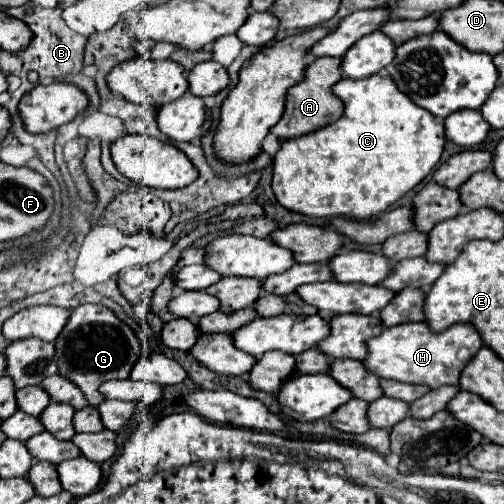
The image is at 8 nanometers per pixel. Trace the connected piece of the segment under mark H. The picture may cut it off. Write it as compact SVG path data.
M407 322L385 328L371 344L367 362L369 372L379 378L409 382L409 384L427 384L431 388L439 388L445 384L459 384L459 374L467 366L467 362L483 348L483 340L475 326L471 324L453 324L443 332L433 332L425 322Z

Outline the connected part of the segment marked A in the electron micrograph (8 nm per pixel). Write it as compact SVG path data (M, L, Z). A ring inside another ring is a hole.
M315 58L311 64L307 64L303 72L303 80L299 84L293 84L287 90L287 102L285 102L285 112L281 120L271 128L271 132L279 140L287 138L299 138L305 134L311 134L319 128L325 128L327 124L333 124L335 120L341 118L343 104L339 98L333 96L331 86L341 80L341 70L339 70L341 60L339 58Z

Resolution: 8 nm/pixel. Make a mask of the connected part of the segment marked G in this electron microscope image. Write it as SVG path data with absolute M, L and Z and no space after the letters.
M81 304L79 308L75 308L69 316L67 326L55 340L55 350L59 374L77 384L93 406L99 406L105 400L105 396L101 396L99 392L99 386L107 380L129 378L131 368L145 354L143 342L137 332L101 304Z

